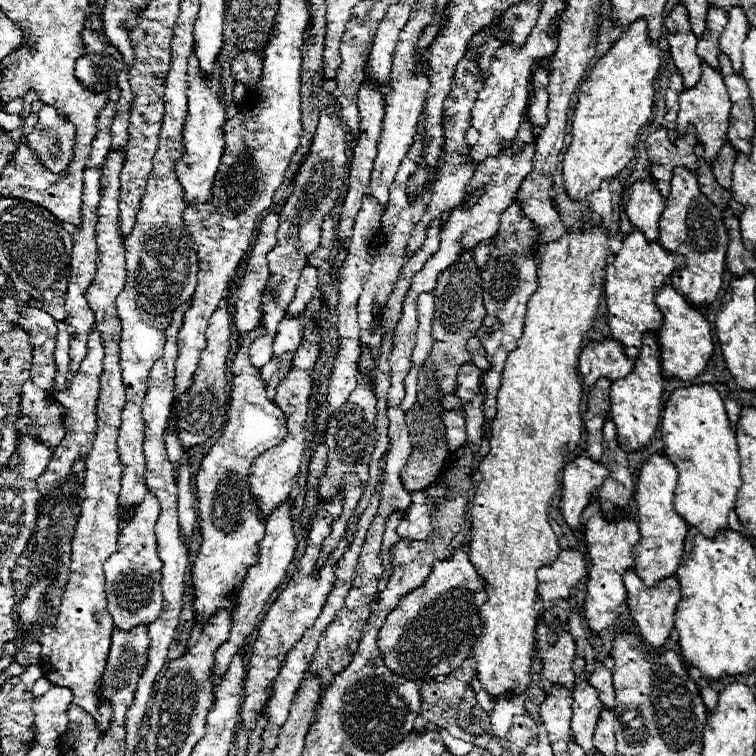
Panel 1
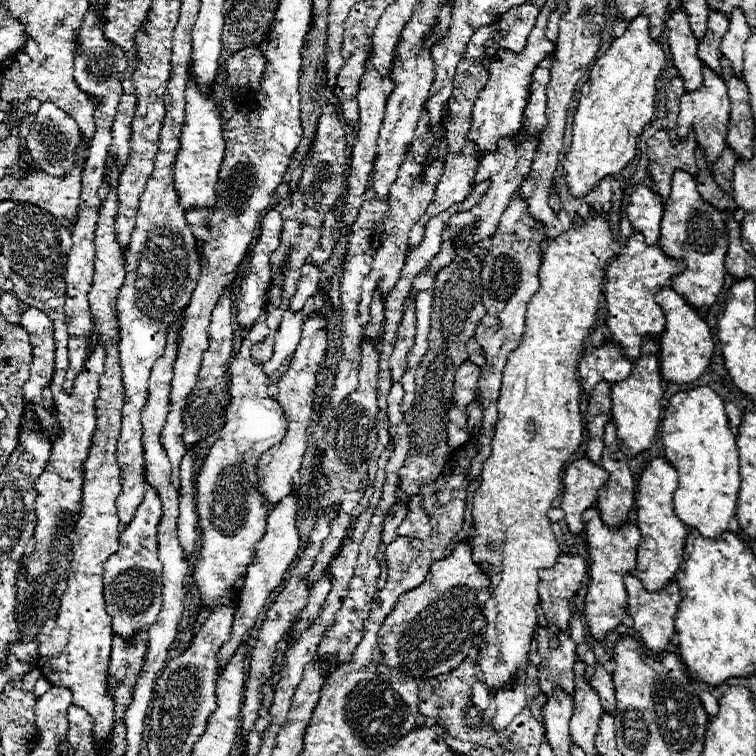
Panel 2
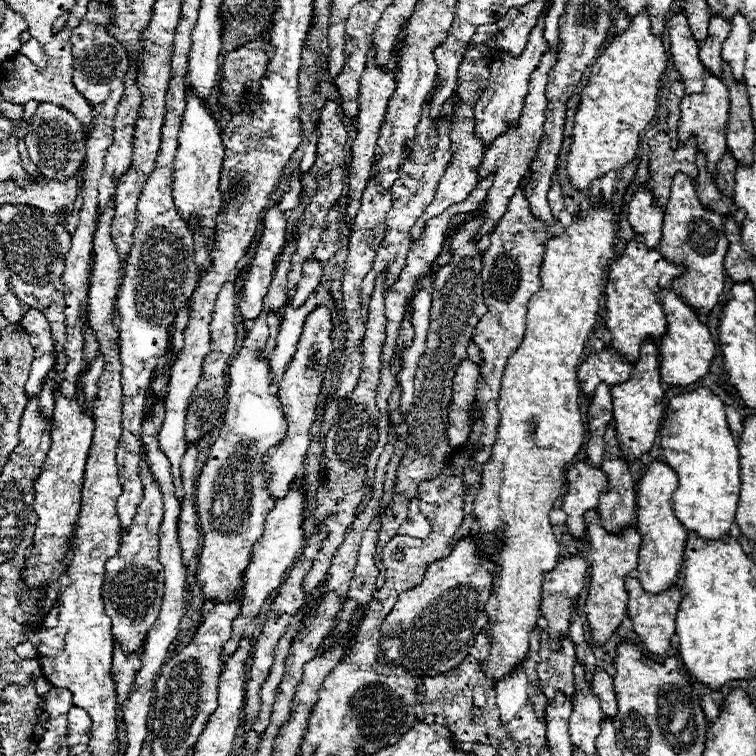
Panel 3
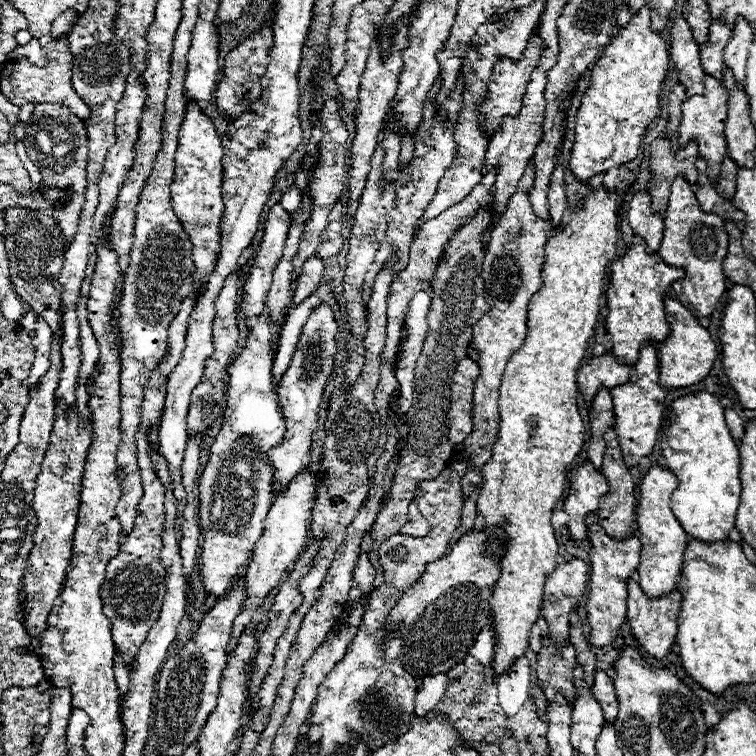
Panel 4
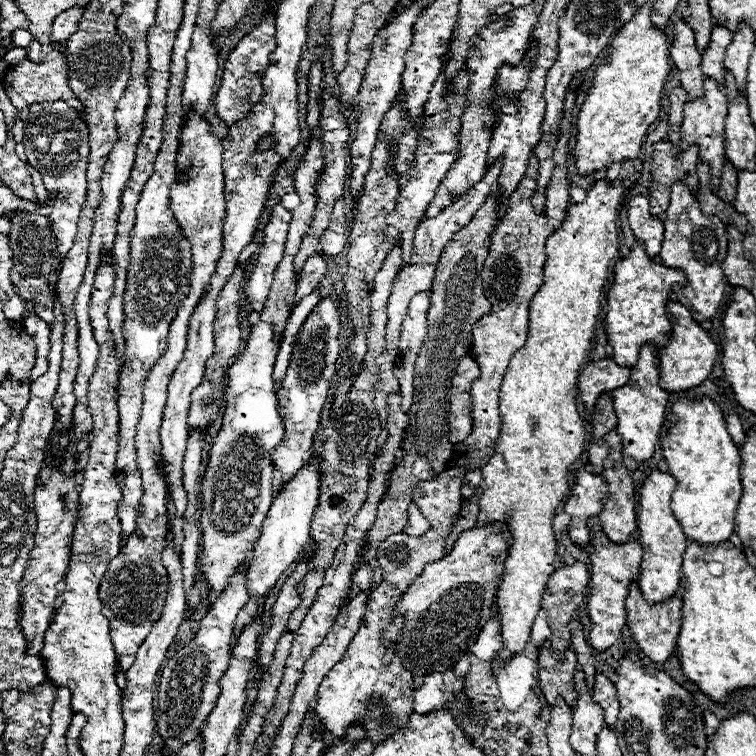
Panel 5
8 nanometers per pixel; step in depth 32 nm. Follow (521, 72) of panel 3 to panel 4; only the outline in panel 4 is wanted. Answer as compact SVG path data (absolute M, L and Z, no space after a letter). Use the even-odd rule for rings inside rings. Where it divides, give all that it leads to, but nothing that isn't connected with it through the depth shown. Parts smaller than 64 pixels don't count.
M530 36L530 42L522 54L520 60L512 62L512 60L500 60L496 66L494 66L494 72L492 72L492 80L490 80L490 94L486 98L486 102L482 104L480 112L482 112L482 128L488 136L492 136L500 124L502 124L502 116L518 116L520 112L520 106L522 106L522 94L526 92L526 84L530 80L530 74L532 70L536 68L538 64L538 58L540 58L540 52L542 52L542 40L538 36Z

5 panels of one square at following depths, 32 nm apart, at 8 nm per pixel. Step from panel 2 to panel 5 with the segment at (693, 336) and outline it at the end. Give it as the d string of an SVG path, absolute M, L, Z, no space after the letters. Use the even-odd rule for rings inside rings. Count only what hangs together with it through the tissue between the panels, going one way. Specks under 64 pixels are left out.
M668 302L666 306L668 310L668 318L672 322L672 340L668 346L660 348L658 356L660 356L660 384L666 392L684 392L684 390L692 390L696 386L700 386L712 372L718 350L716 344L712 342L712 338L708 336L708 332L694 322L692 314L688 308L684 308L680 302Z

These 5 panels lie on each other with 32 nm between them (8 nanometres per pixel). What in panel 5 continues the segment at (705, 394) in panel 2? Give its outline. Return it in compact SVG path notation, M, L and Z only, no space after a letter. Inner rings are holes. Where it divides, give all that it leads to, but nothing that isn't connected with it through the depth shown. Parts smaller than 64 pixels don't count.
M710 398L680 400L672 406L672 414L674 426L660 438L668 472L678 480L672 512L690 542L700 546L728 542L734 534L734 514L742 496L738 446L726 430L720 408Z

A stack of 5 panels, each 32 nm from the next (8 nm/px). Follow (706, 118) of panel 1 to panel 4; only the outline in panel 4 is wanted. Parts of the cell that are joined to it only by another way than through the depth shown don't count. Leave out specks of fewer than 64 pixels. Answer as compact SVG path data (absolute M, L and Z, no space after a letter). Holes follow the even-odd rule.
M706 76L704 80L704 94L692 96L682 104L682 122L680 122L680 138L678 144L686 146L688 142L696 142L700 148L700 156L708 162L708 174L716 186L716 180L720 176L720 164L726 158L726 138L724 138L724 120L728 116L728 92L726 88L714 80L712 76Z

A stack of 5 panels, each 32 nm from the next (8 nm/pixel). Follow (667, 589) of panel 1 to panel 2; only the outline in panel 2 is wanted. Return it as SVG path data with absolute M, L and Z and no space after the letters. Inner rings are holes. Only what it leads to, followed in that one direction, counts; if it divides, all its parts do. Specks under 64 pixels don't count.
M626 574L624 576L624 586L626 586L626 592L628 592L628 614L634 620L634 630L638 632L640 640L644 642L644 646L648 650L664 652L668 642L670 642L670 636L674 634L674 618L676 618L678 604L682 600L678 584L668 582L666 588L662 588L660 592L648 592L648 590L644 590L642 582L636 576Z

